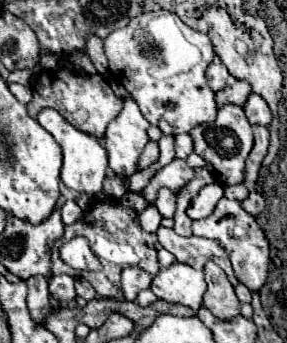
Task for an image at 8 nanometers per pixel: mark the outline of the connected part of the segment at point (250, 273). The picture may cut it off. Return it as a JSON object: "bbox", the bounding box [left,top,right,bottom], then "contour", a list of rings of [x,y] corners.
{"bbox":[192,197,270,293],"contour":[[[222,197],[214,209],[214,213],[206,219],[198,219],[192,223],[192,231],[196,237],[208,237],[208,239],[216,239],[224,251],[228,253],[232,267],[234,267],[234,275],[236,279],[246,285],[252,293],[260,291],[260,287],[266,283],[268,277],[268,267],[270,267],[270,247],[268,247],[268,239],[266,233],[260,229],[258,221],[254,215],[246,213],[240,205],[240,201],[230,201],[226,197]]]}

